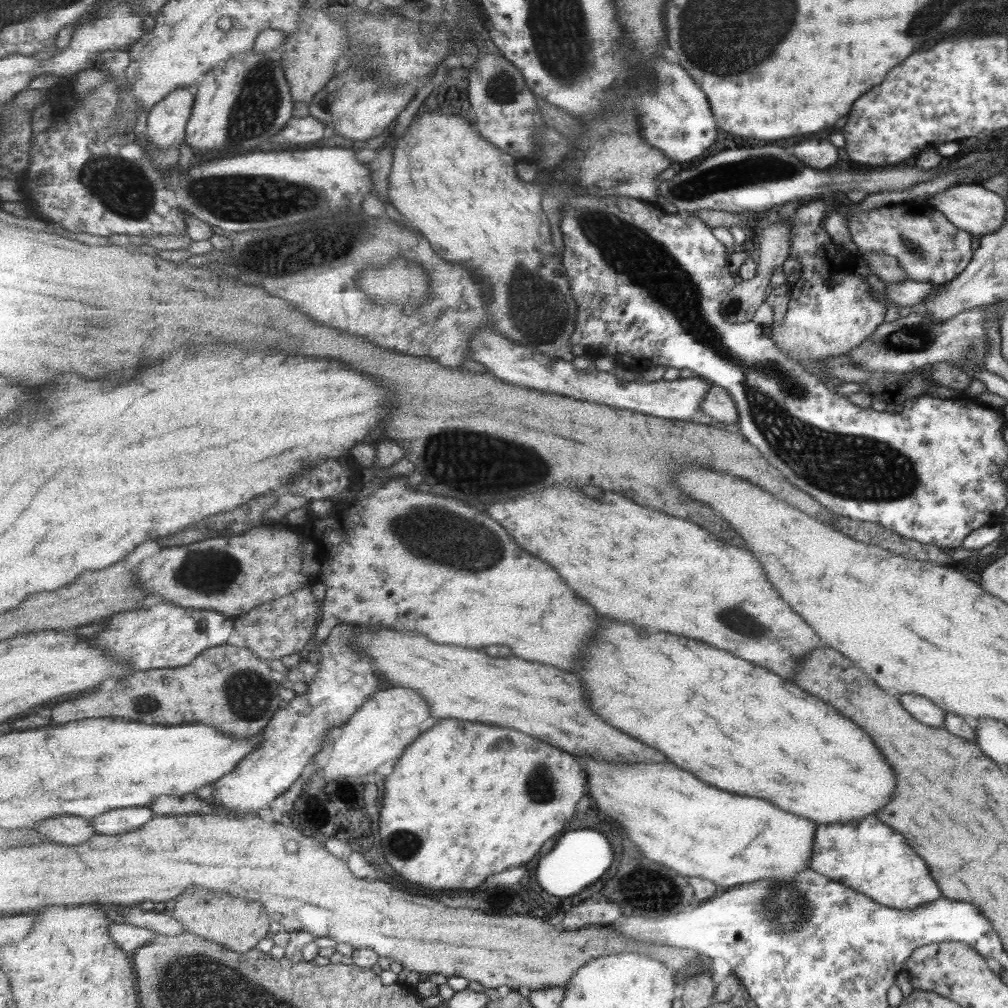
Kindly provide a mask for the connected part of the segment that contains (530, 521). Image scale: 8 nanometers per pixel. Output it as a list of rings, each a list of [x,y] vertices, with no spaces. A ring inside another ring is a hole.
[[[557,488],[501,502],[487,514],[509,530],[511,536],[519,538],[527,552],[555,566],[579,596],[585,600],[595,598],[595,608],[601,614],[623,620],[623,624],[629,622],[649,632],[671,632],[715,644],[715,648],[771,668],[771,672],[779,672],[783,678],[792,678],[807,652],[821,646],[819,636],[779,598],[753,552],[729,546],[689,520],[649,510],[613,492],[607,492],[601,500],[591,500],[583,492]]]

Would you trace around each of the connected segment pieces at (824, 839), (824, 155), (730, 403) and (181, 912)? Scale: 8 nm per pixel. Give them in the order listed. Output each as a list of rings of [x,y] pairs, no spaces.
[[[866,816],[847,824],[816,825],[810,869],[829,877],[831,881],[845,885],[846,888],[863,893],[880,905],[886,905],[887,908],[911,910],[941,898],[940,888],[922,858],[906,843],[903,836],[899,836],[895,829],[883,824],[876,816]]]
[[[807,140],[793,148],[793,155],[798,157],[802,165],[818,170],[828,169],[839,158],[837,148],[827,140]]]
[[[716,384],[710,388],[702,412],[716,419],[718,425],[739,423],[740,419],[740,412],[732,394]]]
[[[197,886],[187,888],[187,892],[179,896],[171,914],[184,924],[187,932],[195,933],[240,953],[255,949],[255,946],[269,934],[271,922],[274,921],[262,902]]]

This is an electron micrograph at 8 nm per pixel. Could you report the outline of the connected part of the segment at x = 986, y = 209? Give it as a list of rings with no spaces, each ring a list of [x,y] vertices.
[[[967,181],[950,185],[944,191],[929,196],[926,204],[942,212],[942,215],[951,224],[975,236],[983,237],[998,232],[1006,222],[1006,201],[1004,198],[1000,197],[998,193],[991,192],[990,189],[983,188],[978,184],[969,184]]]

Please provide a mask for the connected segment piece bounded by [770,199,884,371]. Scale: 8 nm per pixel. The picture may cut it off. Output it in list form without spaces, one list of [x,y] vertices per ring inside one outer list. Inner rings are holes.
[[[821,199],[811,200],[810,202],[804,202],[799,206],[799,208],[795,212],[795,216],[793,220],[790,222],[789,229],[789,252],[788,257],[794,258],[799,264],[801,264],[801,276],[797,278],[793,284],[789,287],[788,295],[789,302],[787,302],[787,308],[785,309],[783,318],[780,320],[780,323],[777,325],[771,325],[771,337],[770,339],[774,341],[774,344],[778,347],[778,349],[786,354],[787,357],[791,359],[796,358],[796,360],[800,360],[800,362],[806,362],[809,364],[811,368],[814,370],[823,371],[822,362],[825,358],[833,358],[834,356],[845,356],[848,352],[855,347],[858,347],[861,343],[865,342],[865,340],[869,339],[873,334],[874,330],[881,326],[883,323],[883,313],[884,306],[879,304],[879,302],[875,302],[873,298],[871,298],[871,292],[869,292],[869,286],[867,286],[867,282],[861,278],[861,276],[851,276],[851,267],[849,264],[849,258],[843,258],[843,254],[839,252],[837,246],[834,246],[831,242],[831,238],[827,236],[827,233],[821,227],[821,221],[823,218],[823,211],[825,210],[825,205]]]

